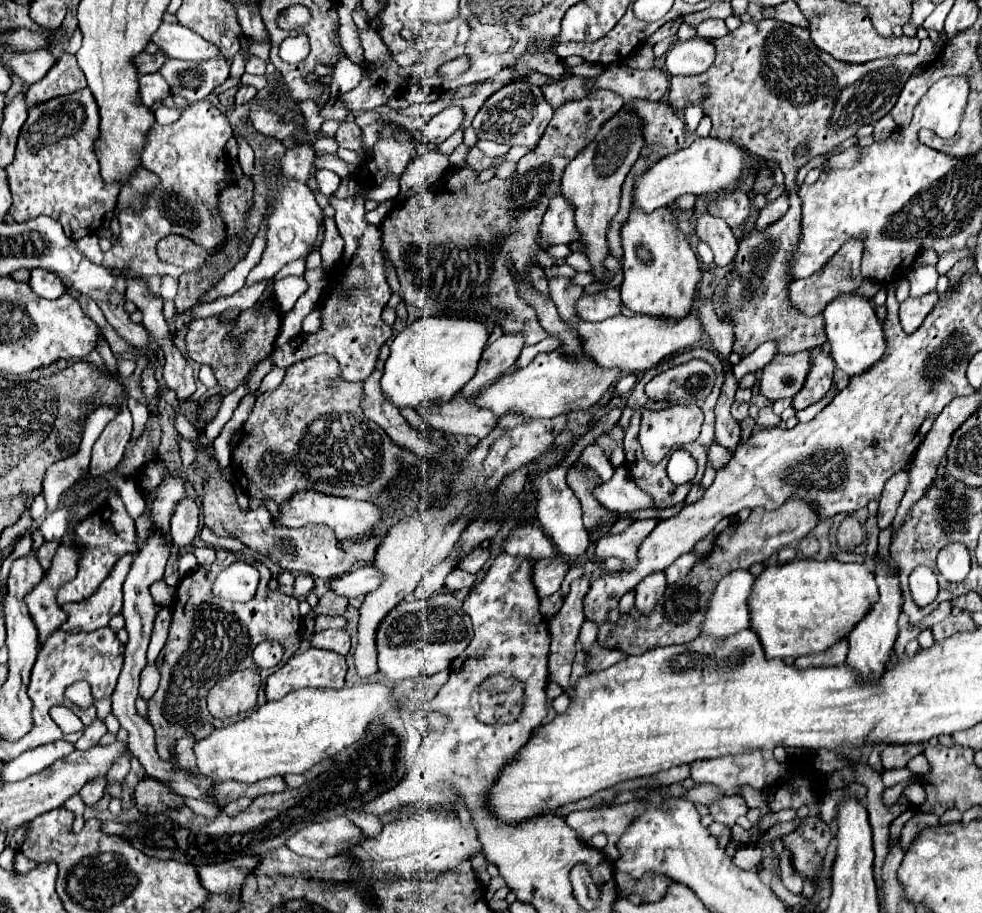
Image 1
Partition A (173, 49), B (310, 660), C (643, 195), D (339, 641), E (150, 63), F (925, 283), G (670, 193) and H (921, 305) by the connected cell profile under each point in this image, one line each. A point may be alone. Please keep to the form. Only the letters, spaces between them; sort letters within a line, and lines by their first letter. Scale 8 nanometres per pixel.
A
B
C G
D
E
F
H

